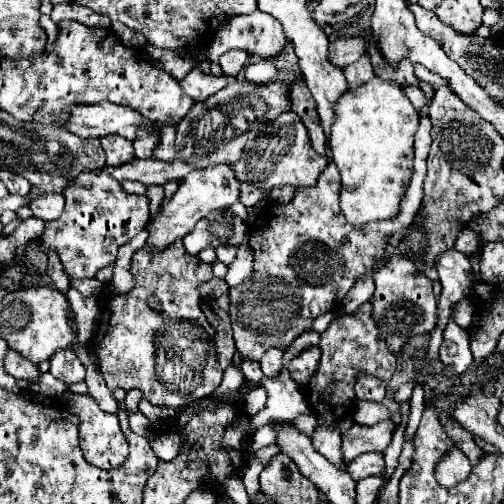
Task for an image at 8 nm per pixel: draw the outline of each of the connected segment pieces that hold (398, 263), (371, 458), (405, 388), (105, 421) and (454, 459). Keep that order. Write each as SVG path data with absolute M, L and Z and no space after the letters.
M390 255L388 261L374 271L376 291L372 297L372 319L380 327L388 351L398 353L400 347L418 333L430 333L436 329L438 321L438 307L436 297L432 293L432 281L418 273L416 265L402 255Z
M364 453L356 459L352 459L348 463L348 469L346 473L354 479L354 481L360 481L364 477L370 477L370 475L378 475L384 471L384 459L382 459L382 453Z
M412 379L404 384L402 384L398 388L398 390L395 392L394 399L398 402L409 401L416 384L417 384L417 380L415 380L415 379Z
M66 391L62 395L62 401L66 403L70 411L80 415L80 421L82 421L80 423L80 449L84 458L101 469L117 468L122 465L128 454L128 443L123 438L118 417L114 413L102 411L90 393L78 395L78 393Z
M450 449L440 465L436 465L436 481L444 487L454 487L470 475L470 461L460 449Z

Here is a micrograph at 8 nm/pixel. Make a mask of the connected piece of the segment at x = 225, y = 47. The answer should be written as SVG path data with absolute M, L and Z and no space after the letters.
M256 11L256 15L242 15L230 19L228 25L210 39L208 59L218 63L218 59L230 49L244 49L260 59L276 57L288 39L284 37L282 25L268 13Z

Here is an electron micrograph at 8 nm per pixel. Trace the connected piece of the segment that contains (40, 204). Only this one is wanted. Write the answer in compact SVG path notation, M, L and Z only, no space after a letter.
M46 193L46 195L38 197L36 201L32 201L30 209L32 209L34 217L38 217L42 221L58 219L64 209L64 197L62 197L62 193Z

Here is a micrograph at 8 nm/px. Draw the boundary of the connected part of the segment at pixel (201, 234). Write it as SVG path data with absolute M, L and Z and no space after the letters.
M214 211L210 217L200 219L192 233L188 233L182 241L190 255L198 255L204 247L218 245L248 245L248 225L236 217L232 211Z

